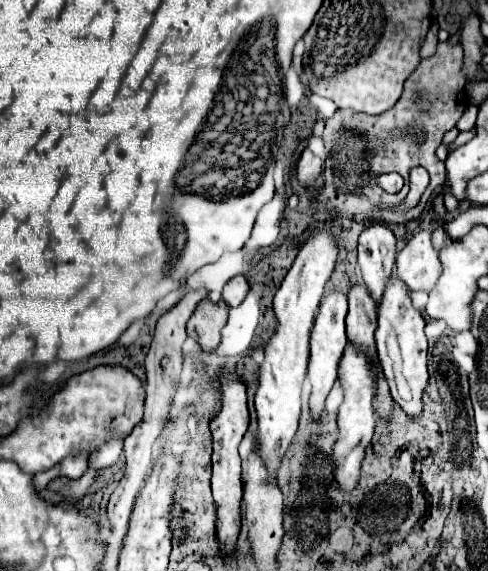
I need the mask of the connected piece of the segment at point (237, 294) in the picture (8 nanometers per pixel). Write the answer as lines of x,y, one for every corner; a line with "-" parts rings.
233,276
225,288
223,288
223,300
229,304
229,306
239,306
245,296
249,292
249,284
247,284
247,278
245,276

